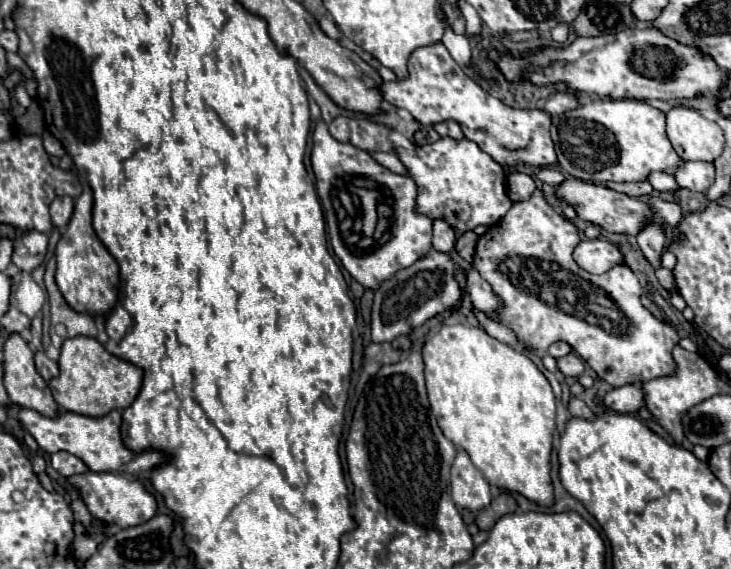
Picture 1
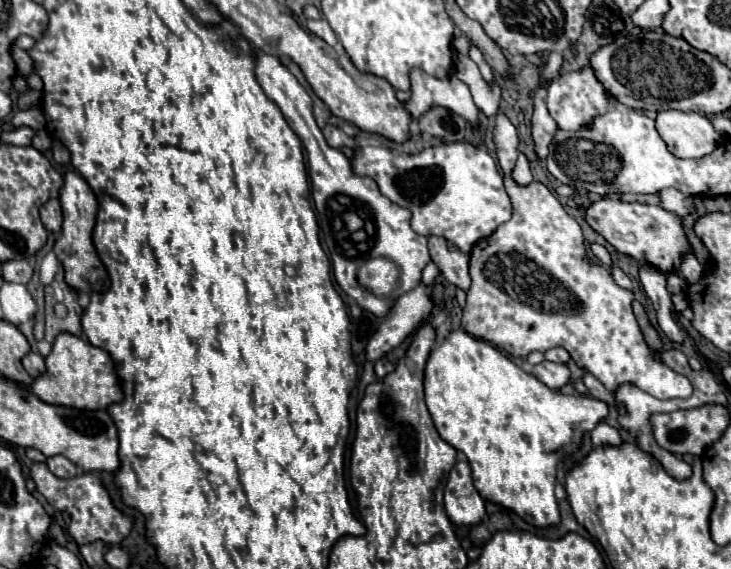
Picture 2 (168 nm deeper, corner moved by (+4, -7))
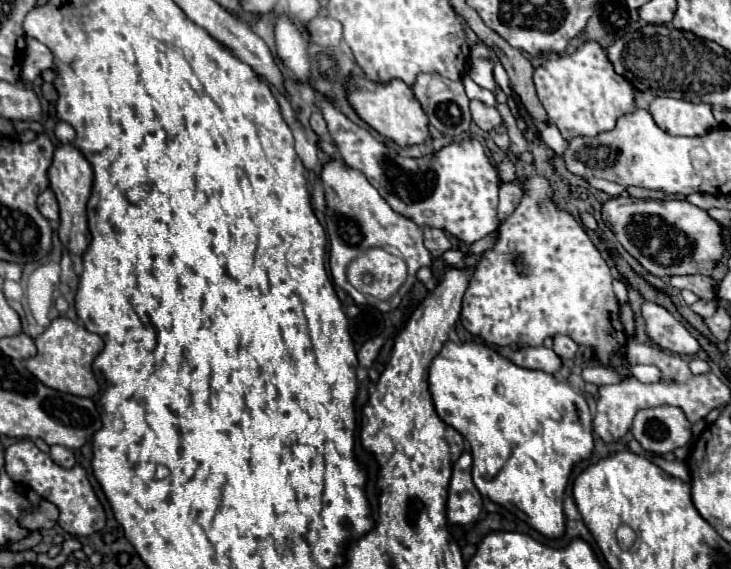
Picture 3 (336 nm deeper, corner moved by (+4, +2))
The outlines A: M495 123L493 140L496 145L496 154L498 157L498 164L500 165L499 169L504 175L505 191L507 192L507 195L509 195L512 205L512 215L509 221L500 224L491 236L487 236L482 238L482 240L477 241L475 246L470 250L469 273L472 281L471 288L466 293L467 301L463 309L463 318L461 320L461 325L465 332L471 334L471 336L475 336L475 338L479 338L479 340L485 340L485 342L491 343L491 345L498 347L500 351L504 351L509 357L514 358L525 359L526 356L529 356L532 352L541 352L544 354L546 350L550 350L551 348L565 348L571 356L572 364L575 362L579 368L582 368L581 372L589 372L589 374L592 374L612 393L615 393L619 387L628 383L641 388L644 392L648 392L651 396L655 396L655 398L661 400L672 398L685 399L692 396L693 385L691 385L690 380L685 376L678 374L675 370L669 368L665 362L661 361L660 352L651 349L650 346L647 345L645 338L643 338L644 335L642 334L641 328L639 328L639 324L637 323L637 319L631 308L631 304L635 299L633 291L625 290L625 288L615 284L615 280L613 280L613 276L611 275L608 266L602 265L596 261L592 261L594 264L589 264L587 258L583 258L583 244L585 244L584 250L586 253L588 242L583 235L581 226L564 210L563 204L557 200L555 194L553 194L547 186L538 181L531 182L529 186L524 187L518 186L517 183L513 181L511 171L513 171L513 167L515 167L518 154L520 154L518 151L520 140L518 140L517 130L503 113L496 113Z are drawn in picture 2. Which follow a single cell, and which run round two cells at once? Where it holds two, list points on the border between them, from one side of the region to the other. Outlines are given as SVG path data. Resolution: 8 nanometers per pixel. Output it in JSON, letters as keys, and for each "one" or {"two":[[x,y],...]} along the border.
{"A":"one"}

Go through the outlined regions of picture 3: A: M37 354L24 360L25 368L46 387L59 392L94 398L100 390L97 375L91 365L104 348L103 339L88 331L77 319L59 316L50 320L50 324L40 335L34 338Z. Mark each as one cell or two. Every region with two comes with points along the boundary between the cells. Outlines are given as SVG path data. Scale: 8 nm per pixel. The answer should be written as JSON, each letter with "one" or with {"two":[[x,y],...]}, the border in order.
{"A":"one"}

